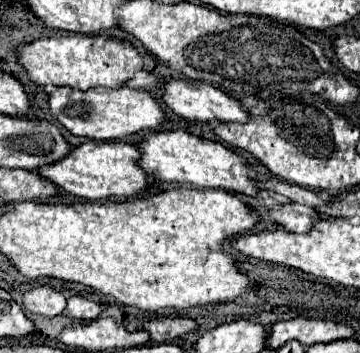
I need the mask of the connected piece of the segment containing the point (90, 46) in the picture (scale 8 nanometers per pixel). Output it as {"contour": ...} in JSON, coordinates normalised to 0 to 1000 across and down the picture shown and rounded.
{"contour":[[[142,102],[108,108],[75,125],[53,125],[47,176],[69,193],[86,232],[108,244],[197,244],[219,255],[247,255],[264,244],[331,249],[369,221],[381,198],[397,193],[397,170],[369,125],[297,108],[297,102]]]}

